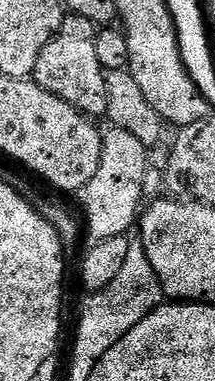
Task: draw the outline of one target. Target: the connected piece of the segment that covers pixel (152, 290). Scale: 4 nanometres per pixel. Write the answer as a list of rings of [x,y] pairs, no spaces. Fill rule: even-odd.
[[[138,238],[131,239],[124,265],[115,280],[106,289],[87,293],[80,308],[77,338],[94,339],[100,346],[100,353],[105,355],[110,347],[132,331],[142,320],[161,305],[164,293],[157,273],[146,256],[144,243]]]

